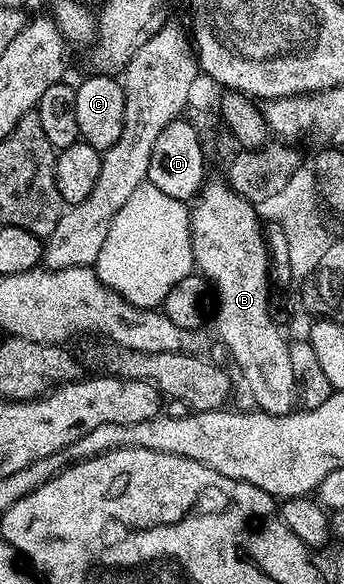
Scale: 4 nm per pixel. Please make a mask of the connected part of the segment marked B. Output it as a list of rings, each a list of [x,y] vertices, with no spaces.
[[[207,182],[193,200],[190,212],[190,240],[194,266],[203,279],[210,284],[213,294],[218,299],[218,312],[213,312],[212,323],[218,330],[224,346],[230,350],[232,358],[242,370],[242,379],[248,390],[254,394],[253,406],[270,415],[289,415],[296,407],[296,392],[292,377],[292,360],[288,358],[290,343],[281,335],[280,327],[269,319],[269,303],[272,298],[272,268],[270,253],[266,246],[263,228],[258,228],[260,218],[255,211],[255,204],[240,197],[229,183]]]

